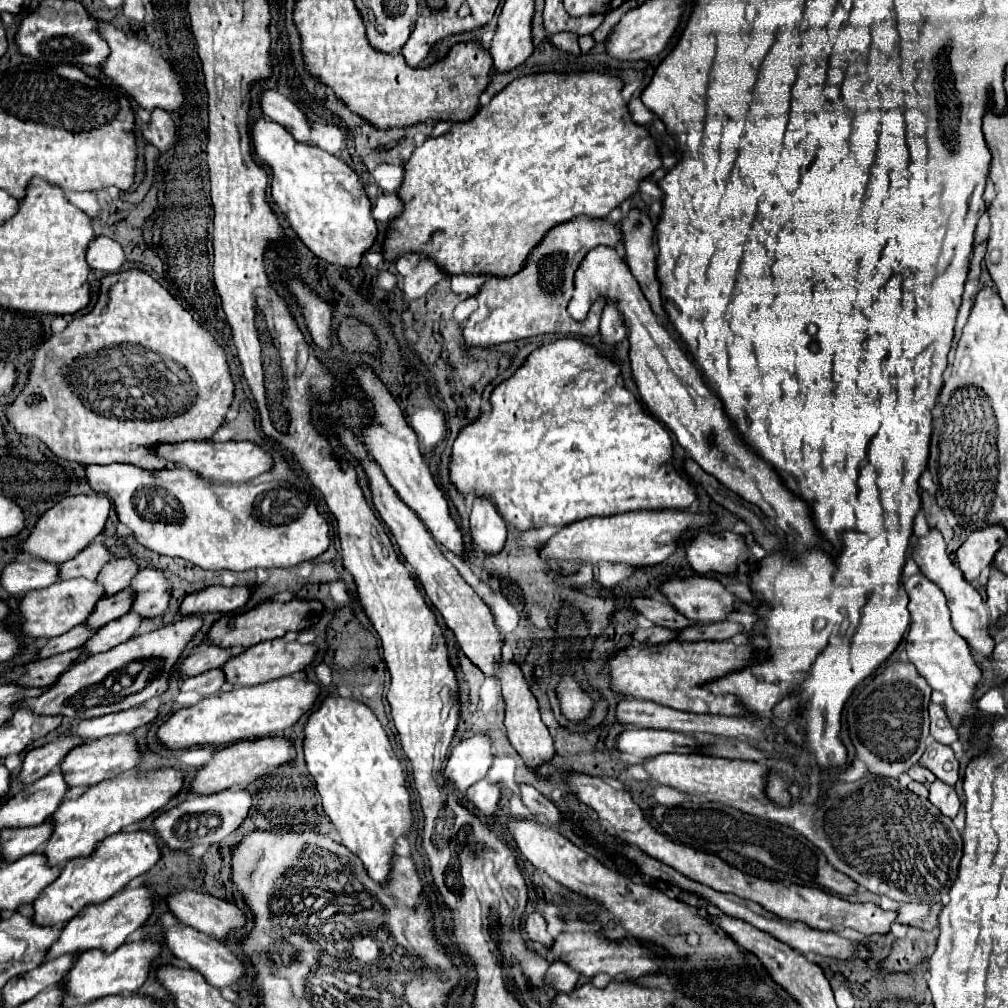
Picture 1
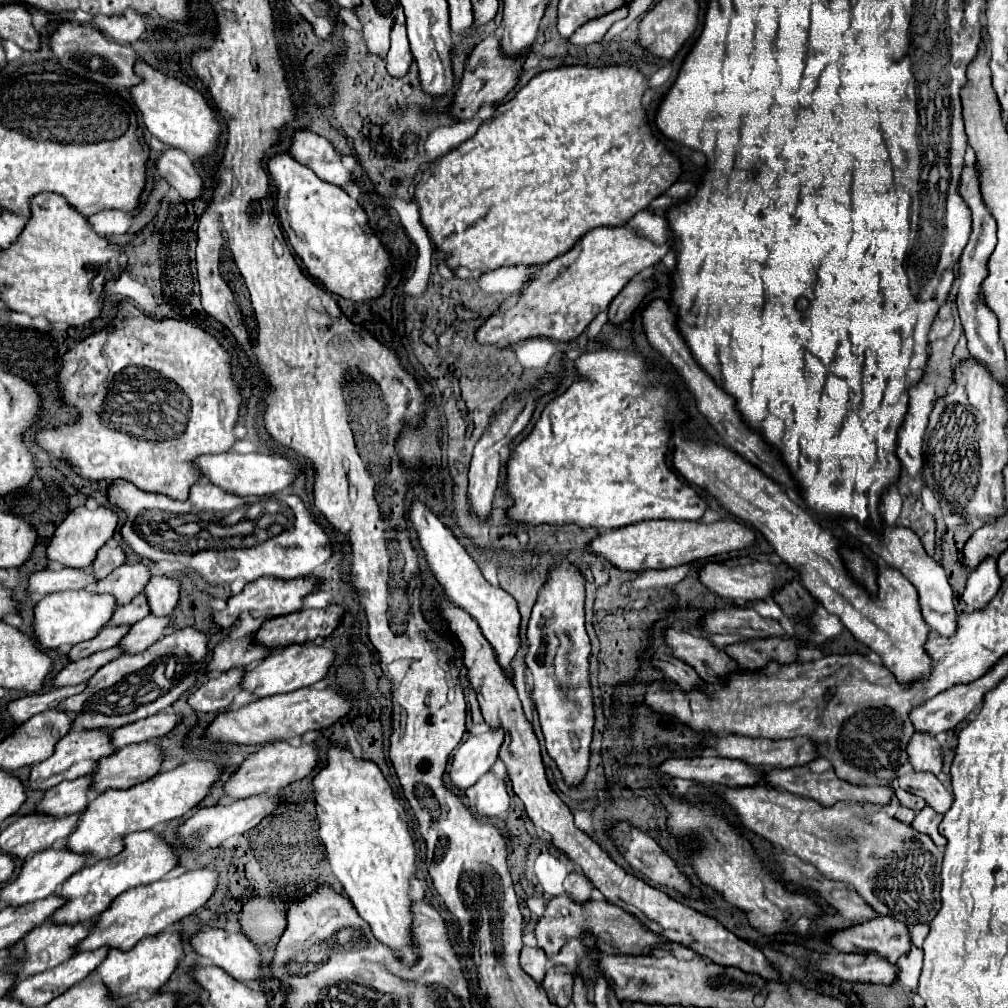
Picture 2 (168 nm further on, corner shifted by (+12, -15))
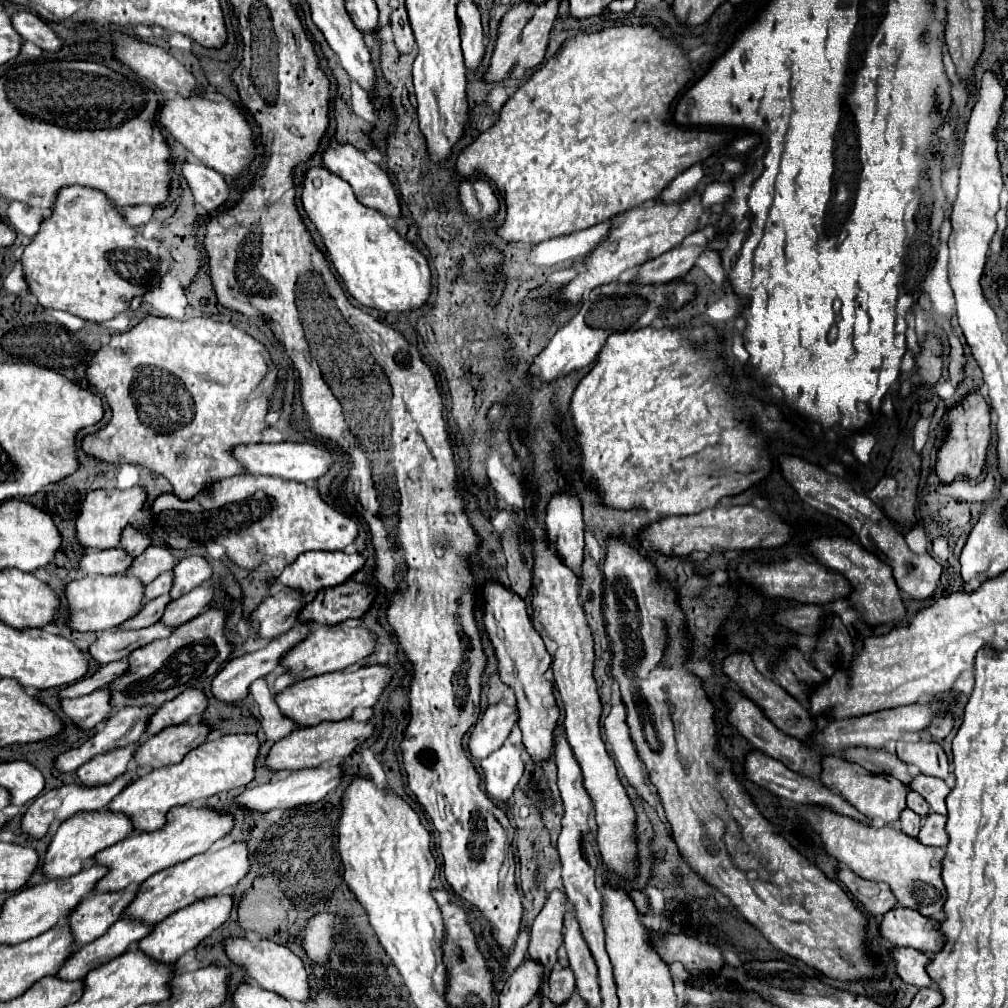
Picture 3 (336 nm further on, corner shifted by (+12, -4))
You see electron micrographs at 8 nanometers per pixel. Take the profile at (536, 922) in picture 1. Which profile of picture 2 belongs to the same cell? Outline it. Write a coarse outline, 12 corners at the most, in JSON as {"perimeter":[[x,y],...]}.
{"perimeter":[[524,946],[520,964],[526,974],[542,982],[546,954],[542,948]]}

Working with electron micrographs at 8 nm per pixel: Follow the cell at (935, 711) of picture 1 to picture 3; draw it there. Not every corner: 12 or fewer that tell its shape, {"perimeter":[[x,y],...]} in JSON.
{"perimeter":[[934,741],[896,743],[904,763],[930,777],[948,777],[948,759]]}

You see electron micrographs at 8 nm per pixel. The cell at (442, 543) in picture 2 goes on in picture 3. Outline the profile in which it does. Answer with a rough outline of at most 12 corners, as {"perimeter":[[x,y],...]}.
{"perimeter":[[484,587],[484,629],[514,689],[532,761],[552,759],[562,719],[552,657],[526,603]]}

